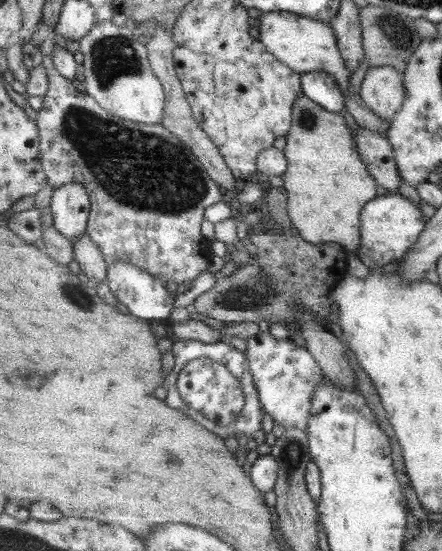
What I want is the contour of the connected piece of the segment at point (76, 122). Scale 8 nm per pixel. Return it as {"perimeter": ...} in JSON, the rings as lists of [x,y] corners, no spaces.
{"perimeter":[[[42,19],[36,31],[33,33],[33,45],[35,45],[39,51],[43,54],[42,63],[47,71],[49,77],[49,90],[44,96],[42,109],[37,112],[37,126],[39,127],[39,135],[41,138],[41,160],[45,172],[49,179],[49,185],[54,189],[60,189],[69,183],[81,183],[86,191],[89,192],[91,199],[91,208],[89,215],[89,229],[87,234],[94,240],[94,243],[101,248],[101,252],[105,255],[105,260],[112,265],[113,263],[130,263],[136,267],[142,268],[144,271],[150,272],[150,275],[157,276],[158,279],[165,281],[174,281],[177,284],[194,281],[200,273],[204,273],[208,267],[210,267],[210,261],[212,261],[212,255],[210,251],[210,243],[202,237],[202,221],[205,219],[206,209],[208,206],[216,205],[221,201],[227,201],[228,196],[224,193],[224,190],[214,181],[206,171],[206,167],[198,159],[198,156],[192,151],[189,144],[186,144],[184,140],[176,137],[170,131],[166,131],[163,125],[136,123],[131,122],[128,119],[122,119],[109,111],[106,111],[97,103],[97,100],[93,96],[86,92],[79,92],[74,86],[74,81],[63,76],[57,69],[54,63],[54,52],[56,51],[56,33],[57,30],[49,25],[46,25]]]}

